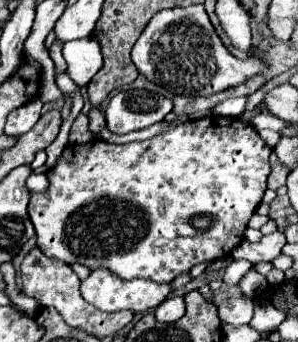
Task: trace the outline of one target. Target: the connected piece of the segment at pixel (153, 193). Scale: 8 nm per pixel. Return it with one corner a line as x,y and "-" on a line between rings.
207,116
199,120
187,120
181,124
173,124
165,132
143,140
143,142
129,142
129,144
109,144
103,140
91,140
87,144
69,144
63,154
59,156
57,164
47,172
49,178
49,188
43,194
31,192
29,200
29,218
35,226
35,238
39,250
55,260
61,260
65,264
79,262
91,270
97,268
109,268
113,274
117,274
123,280
133,280
133,278
145,278
153,282
171,282
179,274
191,270
195,264
201,262
213,262
217,258
223,258
231,254
235,246
241,244
243,232
247,228
249,218
255,214
257,206
261,204
263,192
267,190
267,176
271,172
269,166
269,154
273,150
261,140
257,130
241,122
239,118
221,118
221,116

